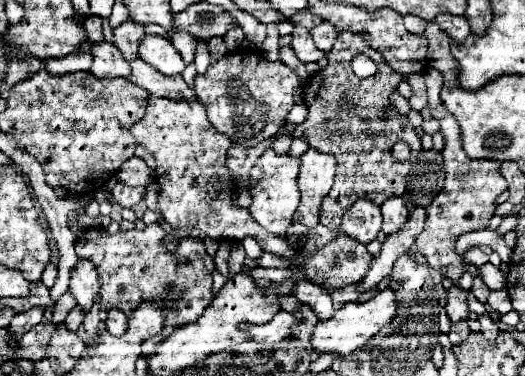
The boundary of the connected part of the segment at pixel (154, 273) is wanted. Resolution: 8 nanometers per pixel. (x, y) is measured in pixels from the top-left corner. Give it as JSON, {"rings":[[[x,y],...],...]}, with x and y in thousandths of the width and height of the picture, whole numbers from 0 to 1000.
{"rings":[[[290,593],[274,614],[251,609],[251,614],[221,614],[217,625],[206,625],[198,609],[164,609],[164,620],[145,646],[145,673],[152,689],[175,689],[175,699],[187,715],[190,737],[190,785],[194,785],[194,822],[229,822],[240,838],[251,832],[251,816],[267,806],[267,795],[305,795],[312,774],[320,774],[320,758],[328,753],[350,795],[343,795],[343,816],[320,838],[320,870],[312,875],[312,891],[297,891],[297,902],[282,902],[274,912],[270,939],[274,949],[290,944],[297,912],[320,896],[320,880],[331,880],[343,870],[343,859],[358,859],[366,848],[377,848],[404,801],[404,715],[408,699],[389,668],[385,636],[347,636],[331,668],[320,668],[309,652],[309,630],[316,630],[316,614]]]}

